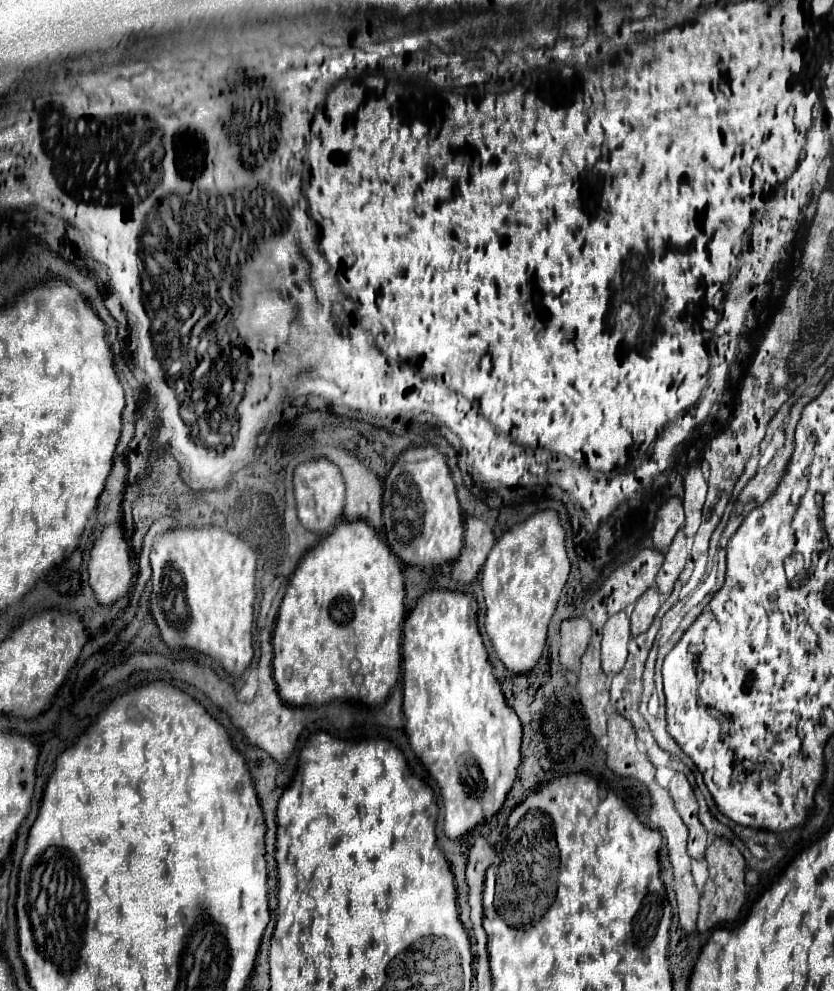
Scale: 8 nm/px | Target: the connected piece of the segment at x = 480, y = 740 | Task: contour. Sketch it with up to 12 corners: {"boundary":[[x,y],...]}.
{"boundary":[[476,599],[404,621],[406,733],[440,785],[444,833],[500,811],[522,725]]}

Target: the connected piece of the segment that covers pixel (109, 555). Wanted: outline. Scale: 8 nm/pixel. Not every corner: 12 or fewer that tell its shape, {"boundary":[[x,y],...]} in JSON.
{"boundary":[[120,525],[104,529],[88,573],[100,605],[130,593],[134,573]]}

